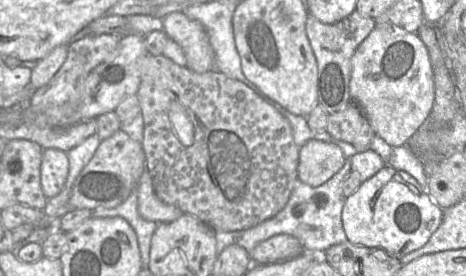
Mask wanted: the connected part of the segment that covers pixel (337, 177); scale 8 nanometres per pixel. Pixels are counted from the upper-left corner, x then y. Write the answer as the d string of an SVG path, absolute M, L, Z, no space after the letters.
M346 160L343 167L320 186L312 187L296 178L286 205L270 219L241 231L215 230L218 252L235 244L250 253L260 242L278 234L295 237L302 244L304 251L325 251L332 245L348 242L342 226L341 213L345 200L342 184L350 172L350 161Z

